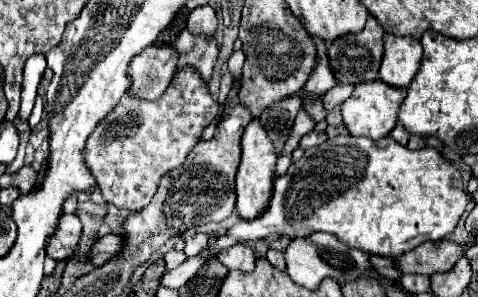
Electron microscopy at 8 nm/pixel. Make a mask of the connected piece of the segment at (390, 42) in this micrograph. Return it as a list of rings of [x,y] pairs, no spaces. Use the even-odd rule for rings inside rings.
[[[385,34],[385,54],[379,68],[379,80],[395,88],[409,88],[421,66],[421,42],[411,36]]]

